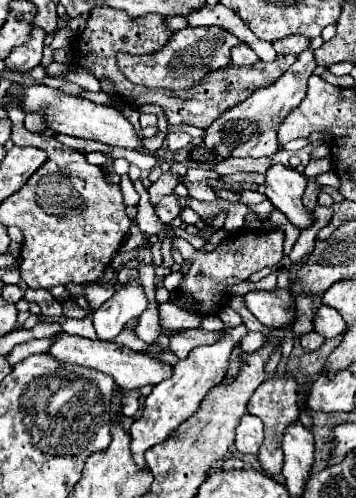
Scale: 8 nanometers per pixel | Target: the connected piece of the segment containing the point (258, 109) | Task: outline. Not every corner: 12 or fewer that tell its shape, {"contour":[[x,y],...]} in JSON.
{"contour":[[312,50],[206,128],[218,158],[280,150],[278,122],[302,102]]}

